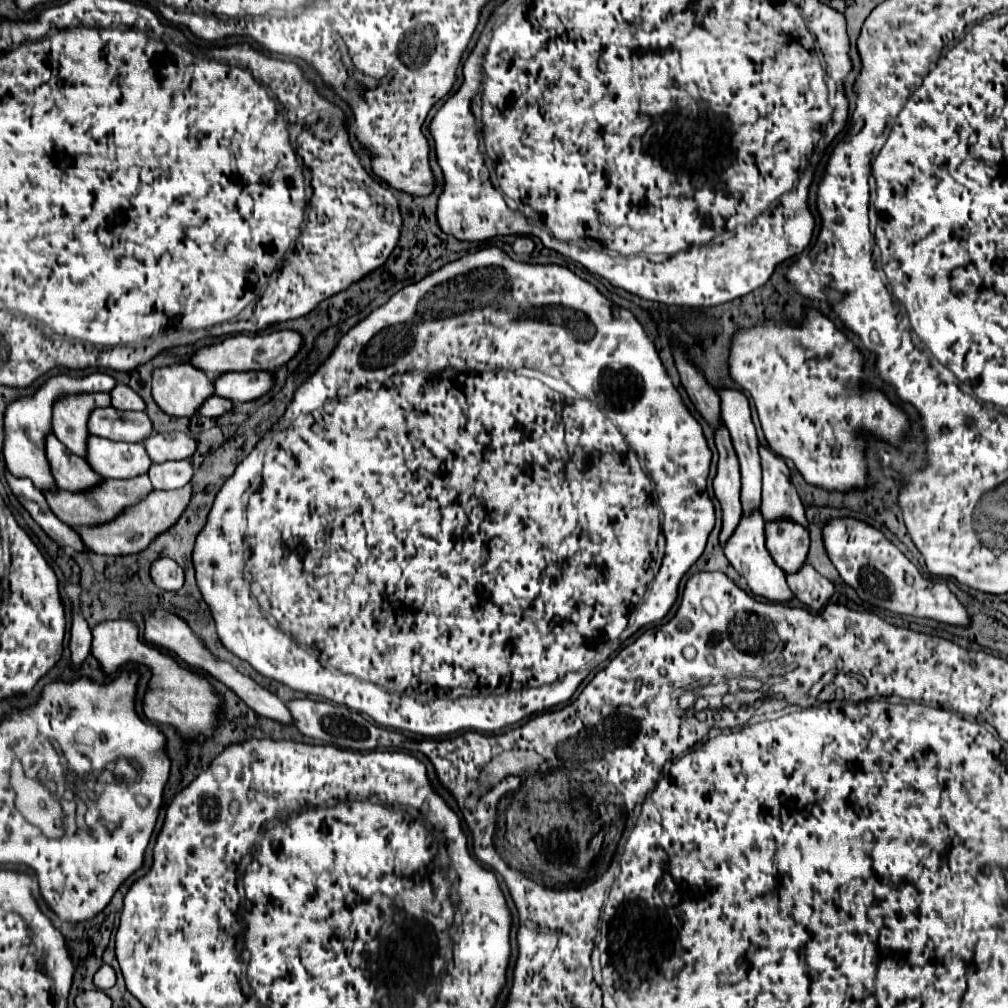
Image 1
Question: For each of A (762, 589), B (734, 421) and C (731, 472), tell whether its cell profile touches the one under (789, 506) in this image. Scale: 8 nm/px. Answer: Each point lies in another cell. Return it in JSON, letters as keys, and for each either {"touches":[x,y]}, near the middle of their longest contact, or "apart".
{"A":{"touches":[762,517]},"B":{"touches":[761,478]},"C":"apart"}

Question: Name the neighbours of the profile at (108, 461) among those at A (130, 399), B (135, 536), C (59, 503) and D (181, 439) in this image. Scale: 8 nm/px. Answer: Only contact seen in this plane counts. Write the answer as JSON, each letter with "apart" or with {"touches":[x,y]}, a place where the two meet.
{"A":"apart","B":"apart","C":{"touches":[128,478]},"D":{"touches":[148,452]}}

